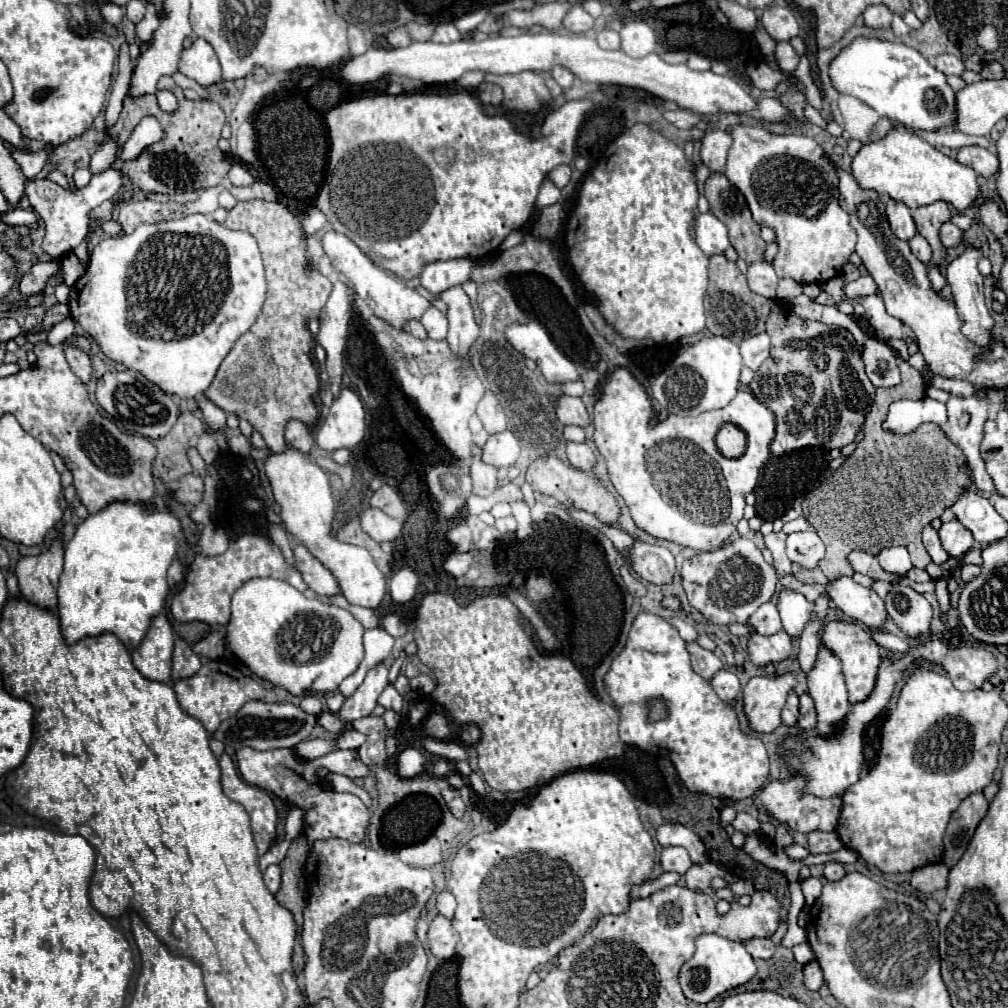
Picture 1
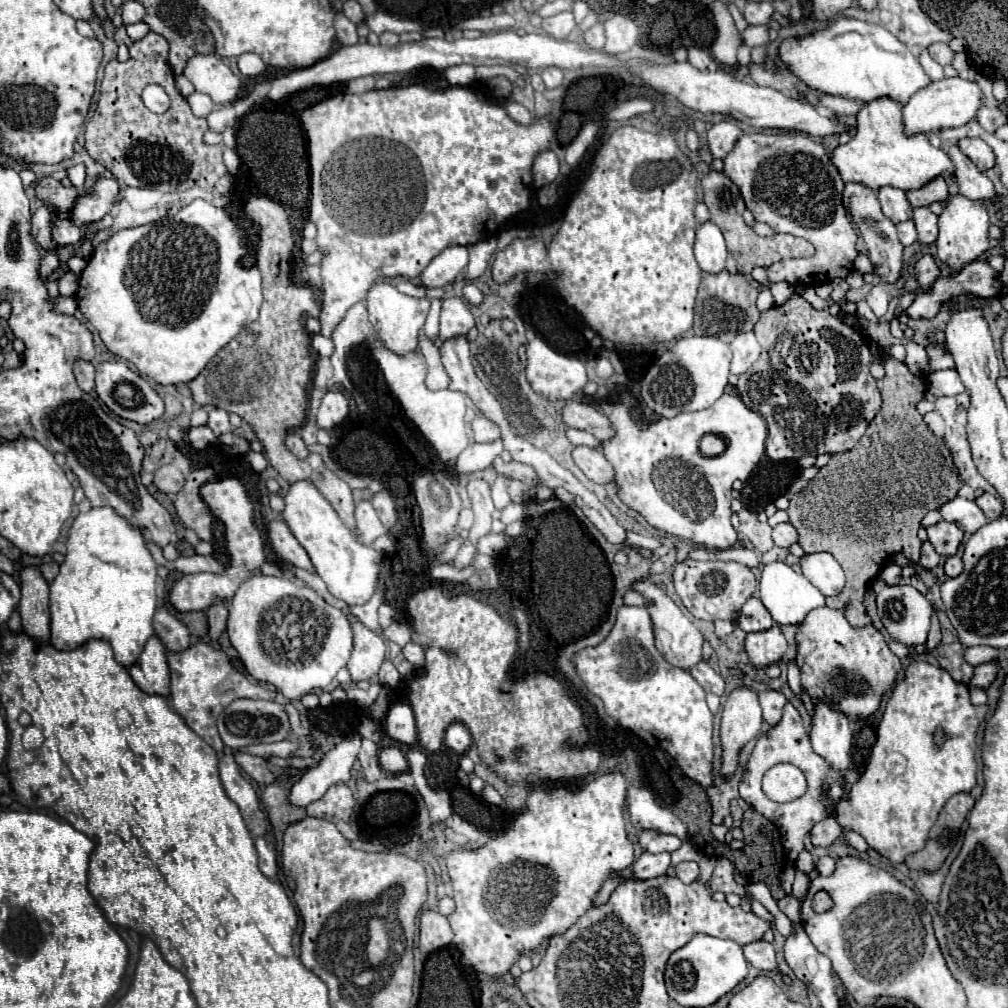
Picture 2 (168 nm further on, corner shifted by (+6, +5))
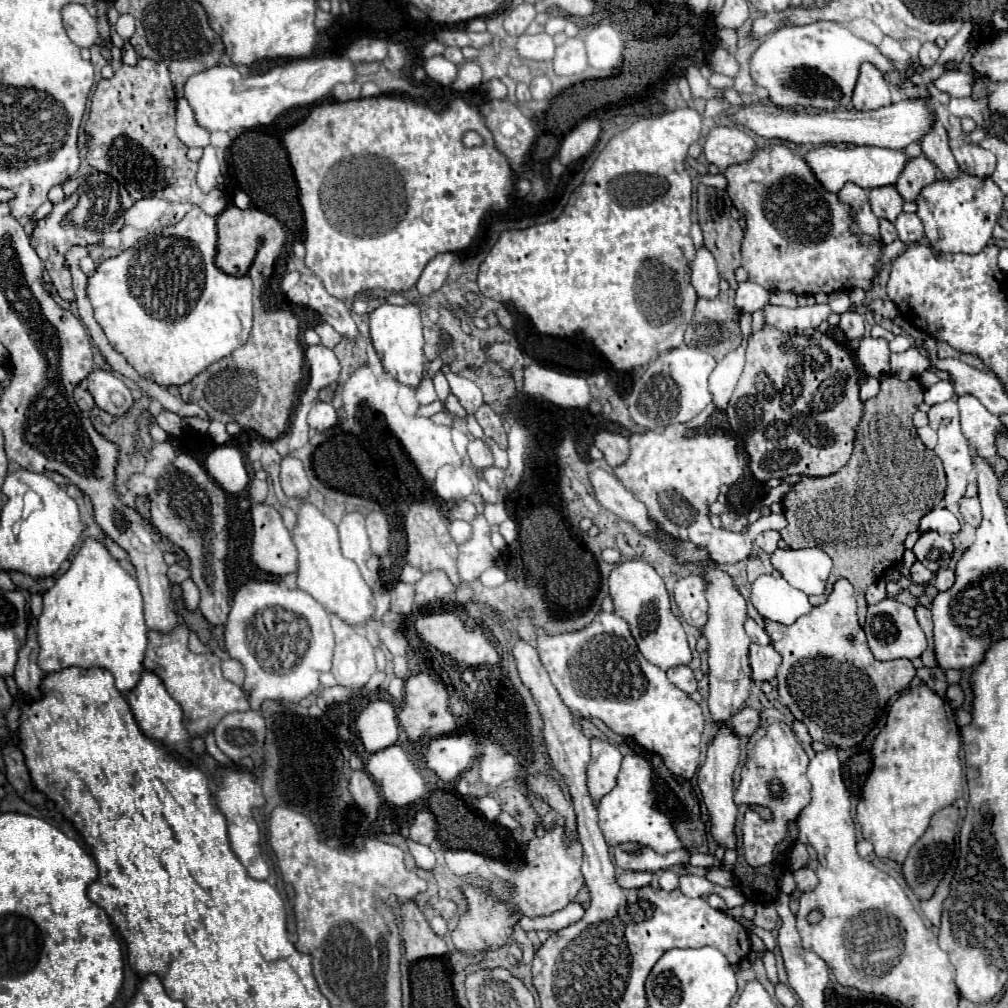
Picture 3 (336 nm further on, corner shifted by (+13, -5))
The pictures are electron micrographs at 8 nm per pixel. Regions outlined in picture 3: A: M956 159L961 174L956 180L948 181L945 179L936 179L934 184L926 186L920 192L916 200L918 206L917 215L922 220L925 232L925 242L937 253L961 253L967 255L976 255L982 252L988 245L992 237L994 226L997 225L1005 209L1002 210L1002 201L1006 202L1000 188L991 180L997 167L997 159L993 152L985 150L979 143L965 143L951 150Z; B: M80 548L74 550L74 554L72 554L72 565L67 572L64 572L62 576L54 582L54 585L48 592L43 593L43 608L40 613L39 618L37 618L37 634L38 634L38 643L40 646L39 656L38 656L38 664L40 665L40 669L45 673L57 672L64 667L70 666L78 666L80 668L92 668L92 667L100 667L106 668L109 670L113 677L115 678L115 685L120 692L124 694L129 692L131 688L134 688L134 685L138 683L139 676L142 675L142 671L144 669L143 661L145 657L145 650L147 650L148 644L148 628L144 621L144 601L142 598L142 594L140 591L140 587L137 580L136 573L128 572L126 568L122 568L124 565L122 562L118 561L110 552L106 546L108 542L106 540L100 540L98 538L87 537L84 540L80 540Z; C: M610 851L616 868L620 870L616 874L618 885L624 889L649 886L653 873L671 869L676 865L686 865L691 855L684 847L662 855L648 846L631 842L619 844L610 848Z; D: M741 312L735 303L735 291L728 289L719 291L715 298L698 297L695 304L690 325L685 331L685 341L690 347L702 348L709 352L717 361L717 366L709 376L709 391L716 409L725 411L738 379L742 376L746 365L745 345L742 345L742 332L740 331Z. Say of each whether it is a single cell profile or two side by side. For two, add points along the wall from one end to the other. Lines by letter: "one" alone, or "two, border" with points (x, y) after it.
A: two, border (961, 173), (977, 177), (990, 177)
B: one
C: two, border (620, 870), (646, 870), (652, 873)
D: two, border (741, 345), (730, 350), (717, 361)

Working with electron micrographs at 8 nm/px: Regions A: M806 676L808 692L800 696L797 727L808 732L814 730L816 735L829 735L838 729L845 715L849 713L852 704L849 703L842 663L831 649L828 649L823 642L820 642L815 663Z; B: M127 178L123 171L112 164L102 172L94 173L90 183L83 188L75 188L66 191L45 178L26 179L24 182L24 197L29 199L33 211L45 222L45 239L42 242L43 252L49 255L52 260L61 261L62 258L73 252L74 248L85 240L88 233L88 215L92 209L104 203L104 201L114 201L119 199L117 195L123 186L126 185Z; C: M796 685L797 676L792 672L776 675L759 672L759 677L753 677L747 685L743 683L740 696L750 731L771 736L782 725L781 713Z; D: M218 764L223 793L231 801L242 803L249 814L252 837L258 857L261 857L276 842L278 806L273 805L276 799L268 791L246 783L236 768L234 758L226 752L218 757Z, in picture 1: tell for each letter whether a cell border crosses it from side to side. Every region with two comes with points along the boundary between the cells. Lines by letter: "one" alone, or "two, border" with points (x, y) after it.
A: two, border (808, 691), (815, 707), (816, 722), (814, 729)
B: one
C: one
D: one

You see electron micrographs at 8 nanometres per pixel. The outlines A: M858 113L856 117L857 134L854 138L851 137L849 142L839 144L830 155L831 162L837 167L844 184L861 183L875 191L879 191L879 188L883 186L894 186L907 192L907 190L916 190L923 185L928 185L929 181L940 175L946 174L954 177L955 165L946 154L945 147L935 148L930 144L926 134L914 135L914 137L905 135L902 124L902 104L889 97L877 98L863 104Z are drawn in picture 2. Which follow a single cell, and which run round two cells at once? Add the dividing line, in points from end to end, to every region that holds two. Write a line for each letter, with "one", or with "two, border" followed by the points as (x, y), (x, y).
A: one

